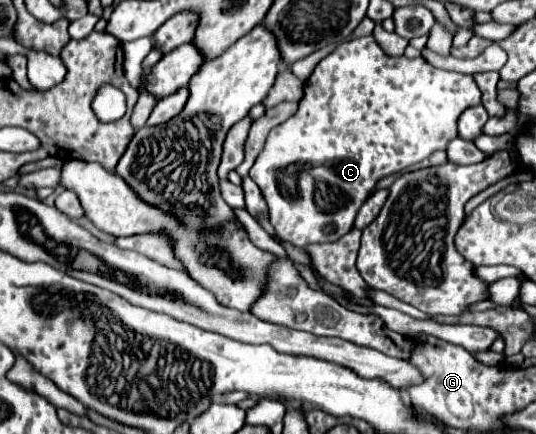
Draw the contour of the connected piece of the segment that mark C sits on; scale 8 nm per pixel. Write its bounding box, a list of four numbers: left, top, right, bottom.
[249,36,481,248]

